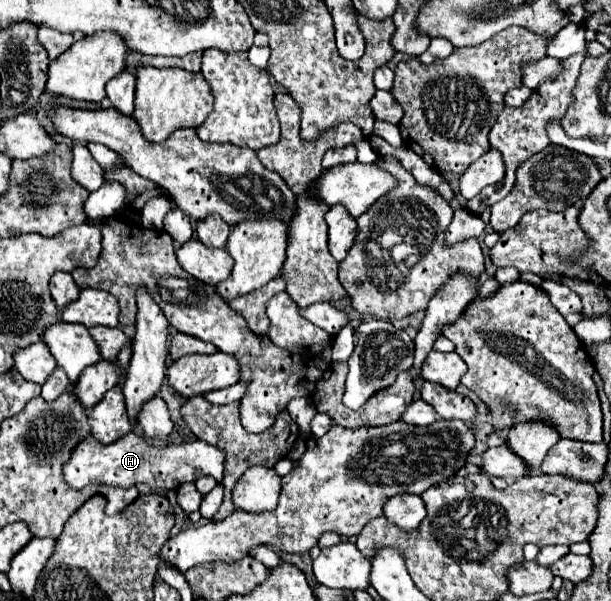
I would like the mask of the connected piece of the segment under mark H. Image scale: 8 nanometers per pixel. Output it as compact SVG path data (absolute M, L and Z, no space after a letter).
M129 432L125 438L105 446L93 436L87 436L71 454L71 460L63 468L65 482L73 488L83 488L87 484L107 484L131 488L137 482L151 488L175 490L185 482L195 482L201 476L213 476L217 482L223 478L223 450L195 440L183 444L167 444L165 448L151 446L141 434Z

